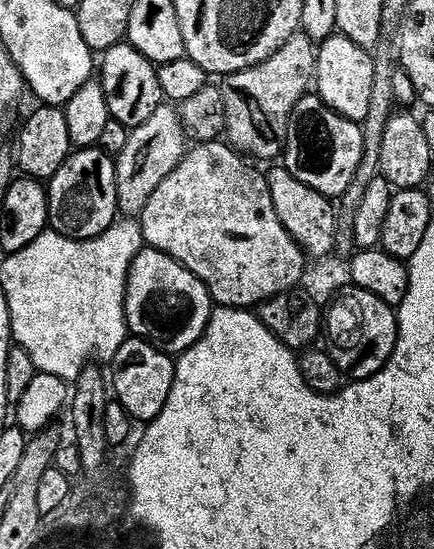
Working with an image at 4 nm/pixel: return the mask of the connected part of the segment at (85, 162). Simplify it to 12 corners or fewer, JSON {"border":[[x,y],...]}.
{"border":[[77,148],[48,181],[48,227],[72,240],[118,219],[117,165]]}

